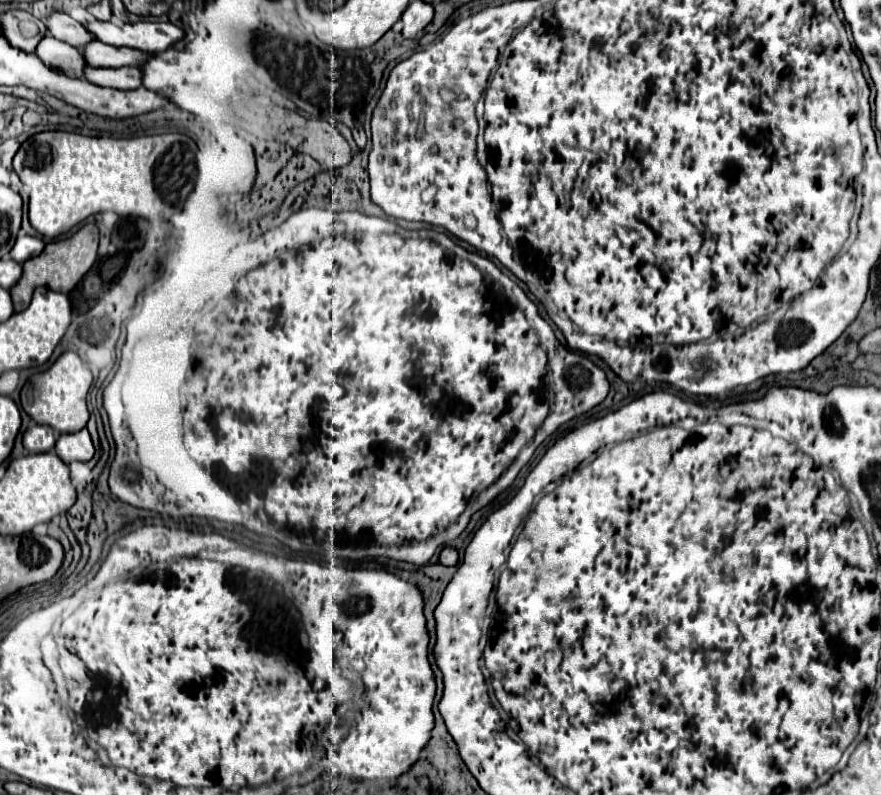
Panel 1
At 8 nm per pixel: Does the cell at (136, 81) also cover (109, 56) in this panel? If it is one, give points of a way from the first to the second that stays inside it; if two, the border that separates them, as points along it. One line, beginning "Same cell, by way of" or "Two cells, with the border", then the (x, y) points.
Two cells, with the border (87, 64), (90, 67), (97, 68), (118, 68), (125, 66), (139, 67)

